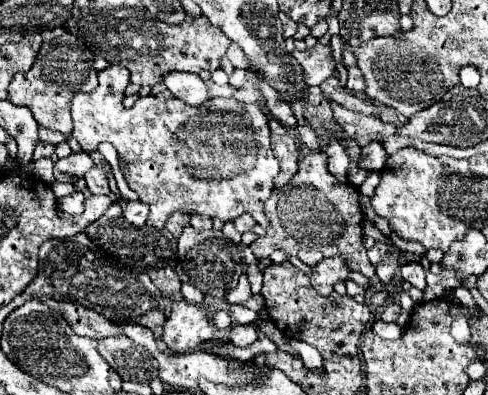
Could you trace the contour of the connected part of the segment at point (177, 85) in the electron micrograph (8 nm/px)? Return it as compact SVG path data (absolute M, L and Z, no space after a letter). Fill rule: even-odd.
M170 72L164 76L164 82L168 90L184 100L190 106L202 106L208 104L208 86L198 74L186 74L186 72Z

